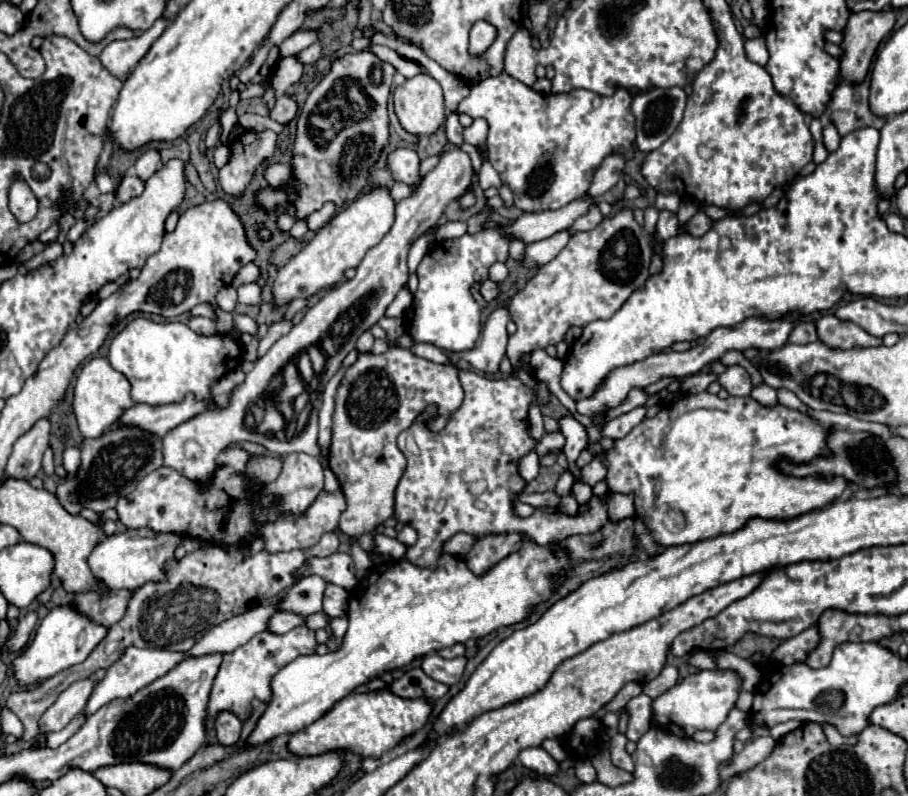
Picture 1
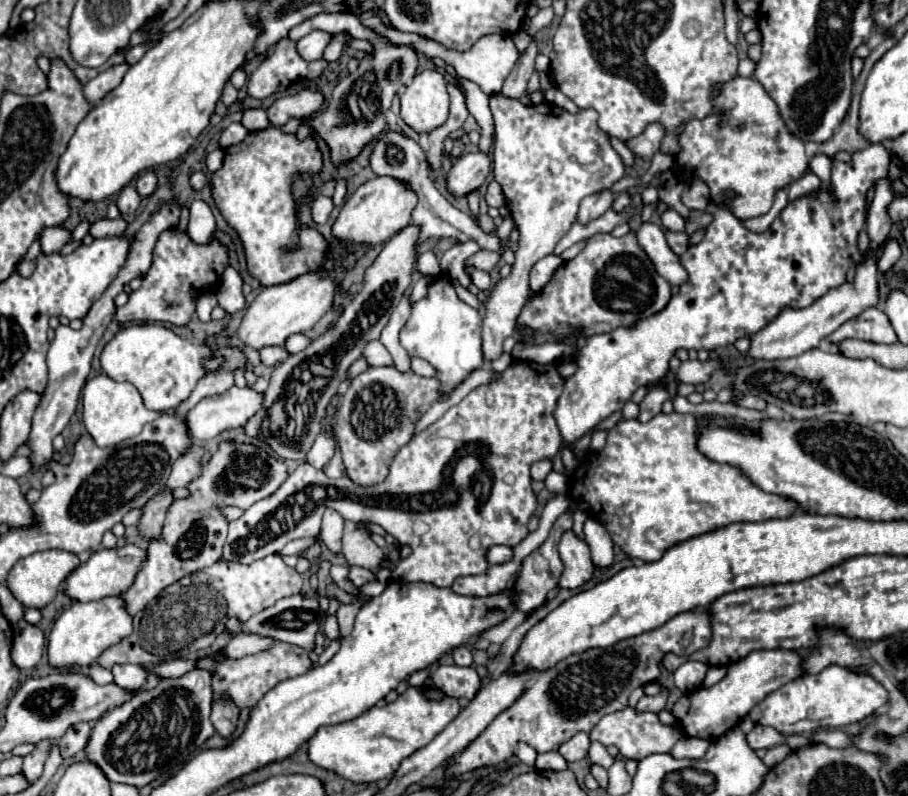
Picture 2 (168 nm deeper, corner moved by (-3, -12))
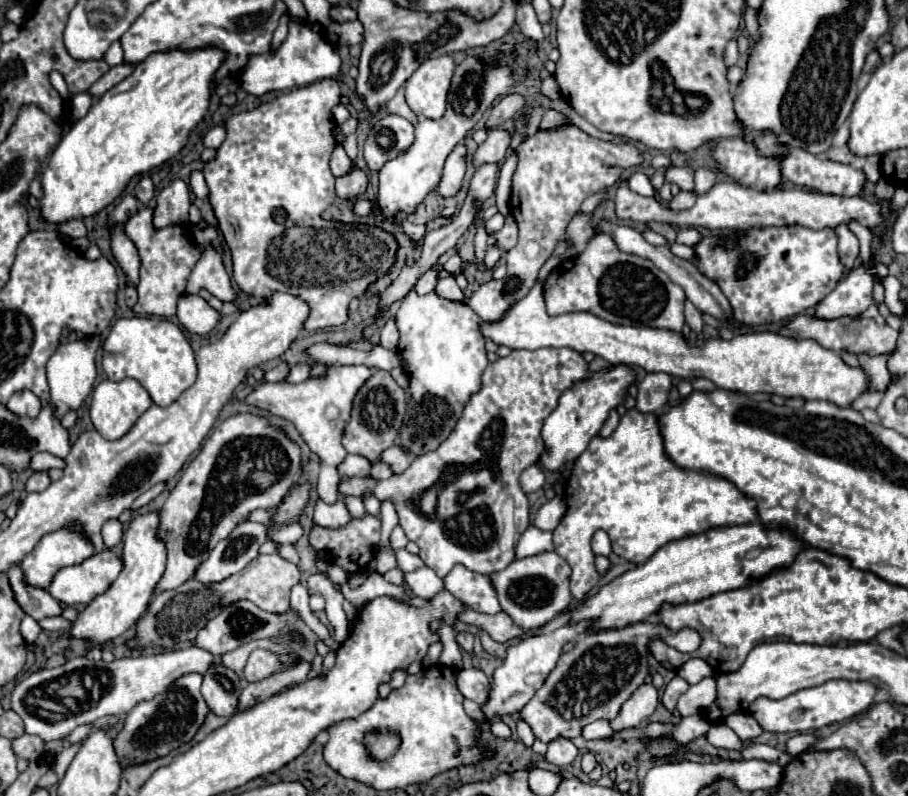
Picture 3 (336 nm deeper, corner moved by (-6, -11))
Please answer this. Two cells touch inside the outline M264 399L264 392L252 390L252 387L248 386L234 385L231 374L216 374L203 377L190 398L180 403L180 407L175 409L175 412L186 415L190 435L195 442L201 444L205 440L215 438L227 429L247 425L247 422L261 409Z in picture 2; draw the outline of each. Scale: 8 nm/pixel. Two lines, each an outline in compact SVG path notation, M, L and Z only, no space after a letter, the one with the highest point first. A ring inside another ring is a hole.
M216 374L203 377L192 392L192 395L190 395L190 398L180 403L180 407L175 409L175 412L185 414L190 408L194 408L203 397L225 392L232 385L234 385L234 381L231 374Z
M232 385L225 392L203 397L194 408L190 408L185 413L189 433L195 442L201 444L205 440L209 441L215 438L227 429L247 425L247 422L261 409L264 399L264 392L252 390L252 387L236 385Z

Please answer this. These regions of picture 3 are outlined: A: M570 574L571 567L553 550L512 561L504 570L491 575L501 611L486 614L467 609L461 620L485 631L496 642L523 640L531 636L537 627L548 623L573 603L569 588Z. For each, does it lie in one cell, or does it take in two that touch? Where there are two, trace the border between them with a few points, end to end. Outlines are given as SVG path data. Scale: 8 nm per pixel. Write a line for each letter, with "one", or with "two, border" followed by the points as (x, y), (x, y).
A: two, border (501, 610), (517, 624), (532, 631)

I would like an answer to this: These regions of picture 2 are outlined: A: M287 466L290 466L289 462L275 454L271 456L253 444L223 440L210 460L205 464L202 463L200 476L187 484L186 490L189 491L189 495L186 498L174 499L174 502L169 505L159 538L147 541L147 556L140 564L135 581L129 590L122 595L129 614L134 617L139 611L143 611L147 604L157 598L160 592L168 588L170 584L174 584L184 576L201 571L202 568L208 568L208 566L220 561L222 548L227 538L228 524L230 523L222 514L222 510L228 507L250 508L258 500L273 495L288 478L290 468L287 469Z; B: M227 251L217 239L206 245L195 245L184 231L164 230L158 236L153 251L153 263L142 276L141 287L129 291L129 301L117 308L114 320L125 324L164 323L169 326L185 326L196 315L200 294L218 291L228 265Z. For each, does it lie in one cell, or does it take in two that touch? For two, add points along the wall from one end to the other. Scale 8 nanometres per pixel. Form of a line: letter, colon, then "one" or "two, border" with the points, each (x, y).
A: one
B: one

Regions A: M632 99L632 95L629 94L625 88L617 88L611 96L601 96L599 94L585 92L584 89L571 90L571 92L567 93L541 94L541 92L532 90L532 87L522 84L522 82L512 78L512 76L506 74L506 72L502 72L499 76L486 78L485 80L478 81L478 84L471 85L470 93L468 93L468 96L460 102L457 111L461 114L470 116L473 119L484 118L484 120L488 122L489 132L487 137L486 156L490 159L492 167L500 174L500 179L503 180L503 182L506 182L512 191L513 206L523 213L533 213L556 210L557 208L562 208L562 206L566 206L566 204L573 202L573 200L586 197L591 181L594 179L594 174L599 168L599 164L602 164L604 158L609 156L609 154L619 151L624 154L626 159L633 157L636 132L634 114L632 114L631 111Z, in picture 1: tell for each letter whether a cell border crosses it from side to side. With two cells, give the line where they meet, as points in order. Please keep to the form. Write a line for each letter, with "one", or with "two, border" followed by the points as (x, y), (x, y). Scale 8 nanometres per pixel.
A: one

